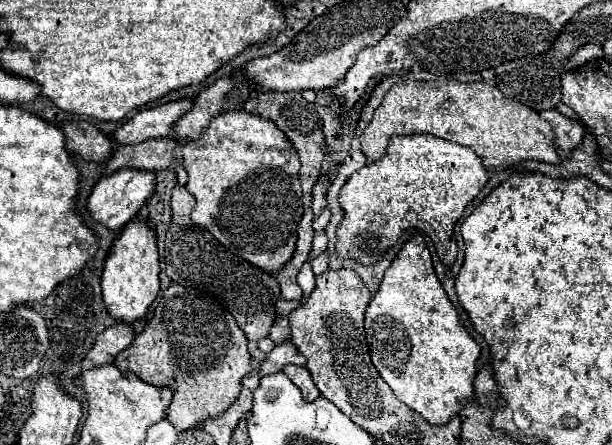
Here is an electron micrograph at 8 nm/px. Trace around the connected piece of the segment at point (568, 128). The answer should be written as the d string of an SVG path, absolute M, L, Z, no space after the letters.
M564 117L552 119L554 135L556 135L556 145L568 155L572 153L584 139L584 127L578 123L578 129L574 129L570 123L564 121Z

